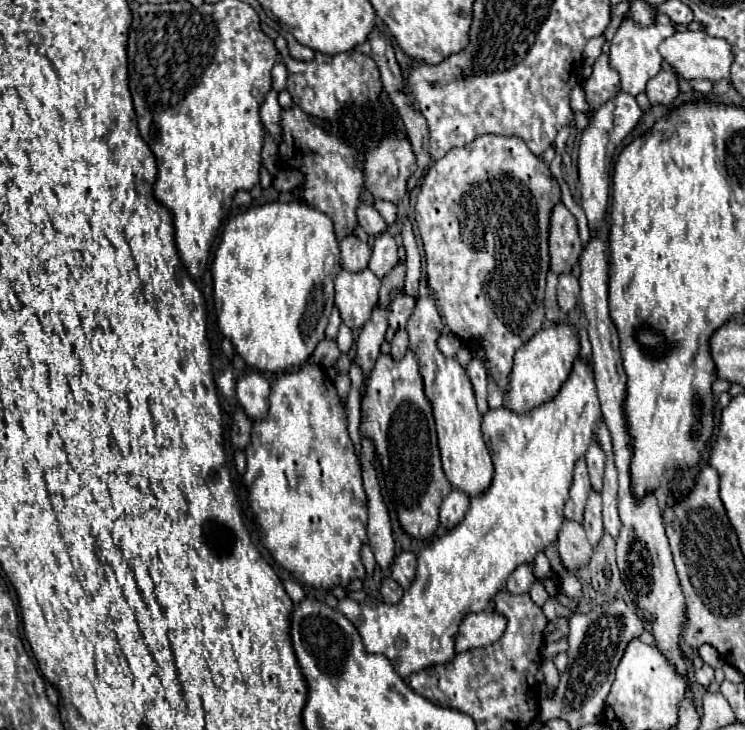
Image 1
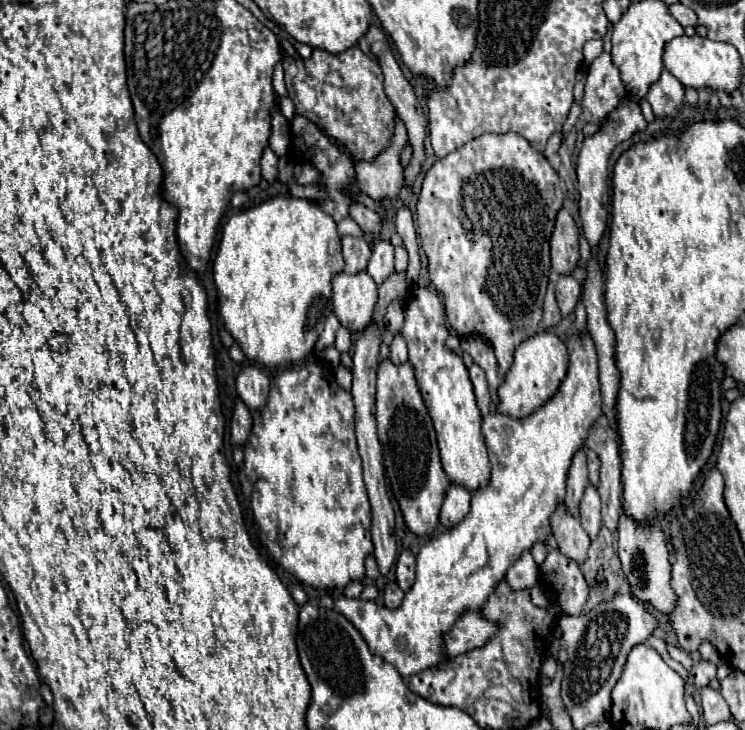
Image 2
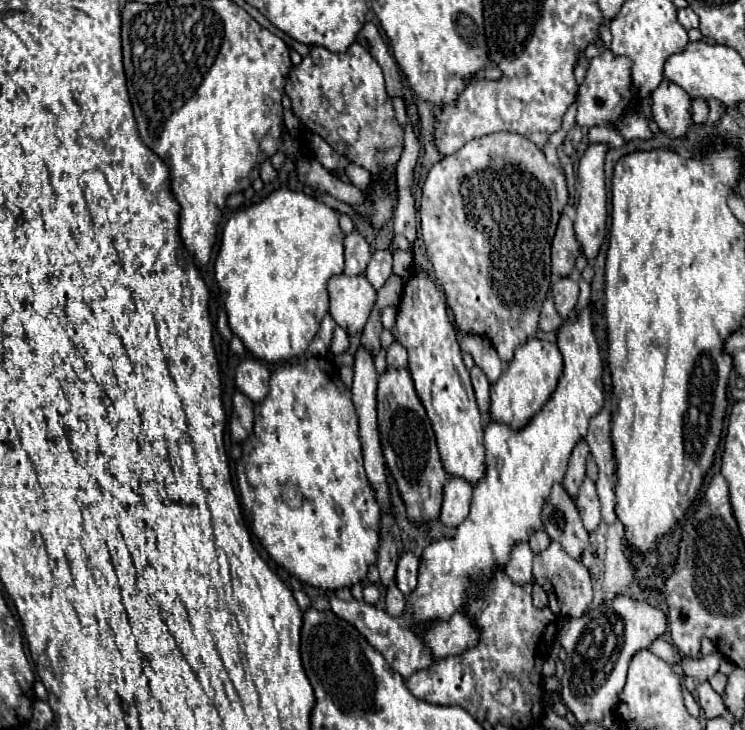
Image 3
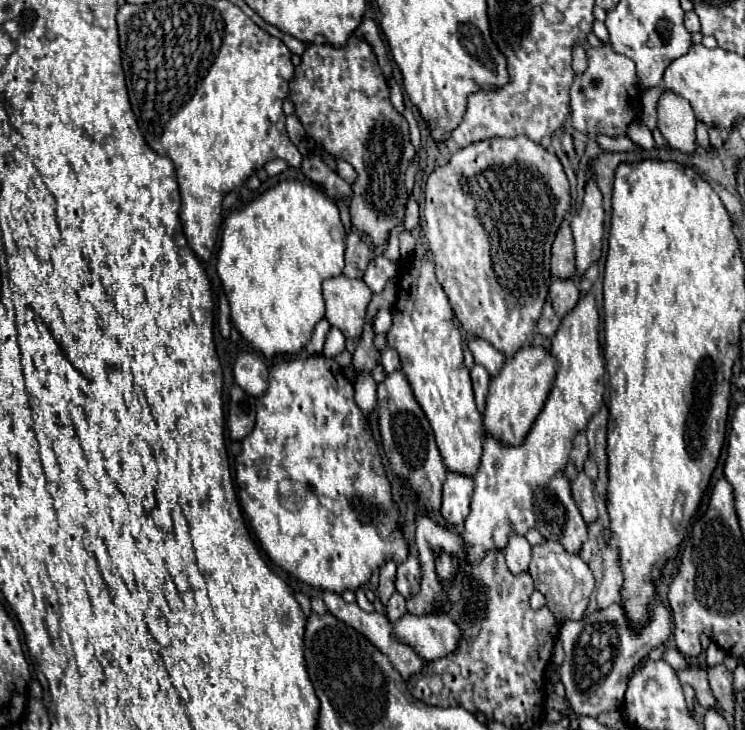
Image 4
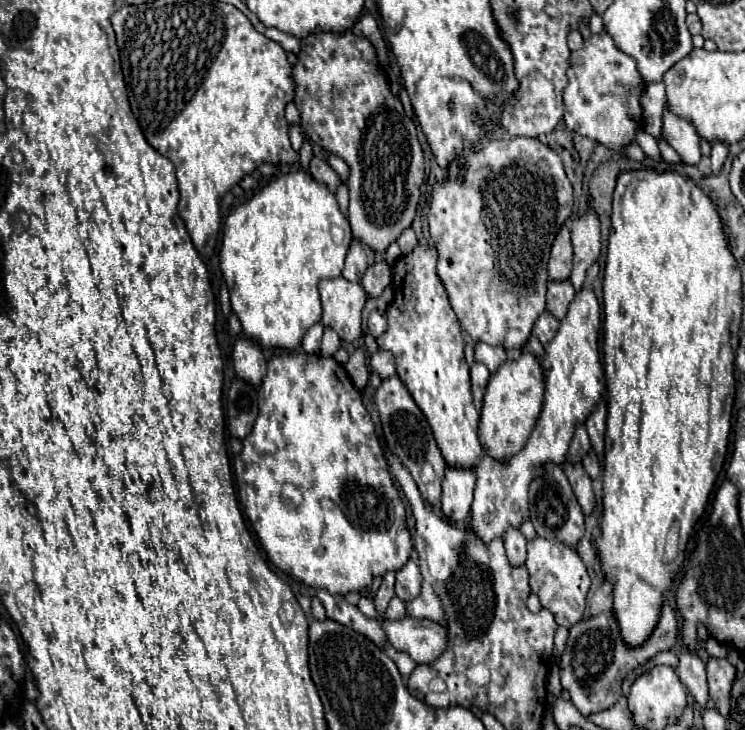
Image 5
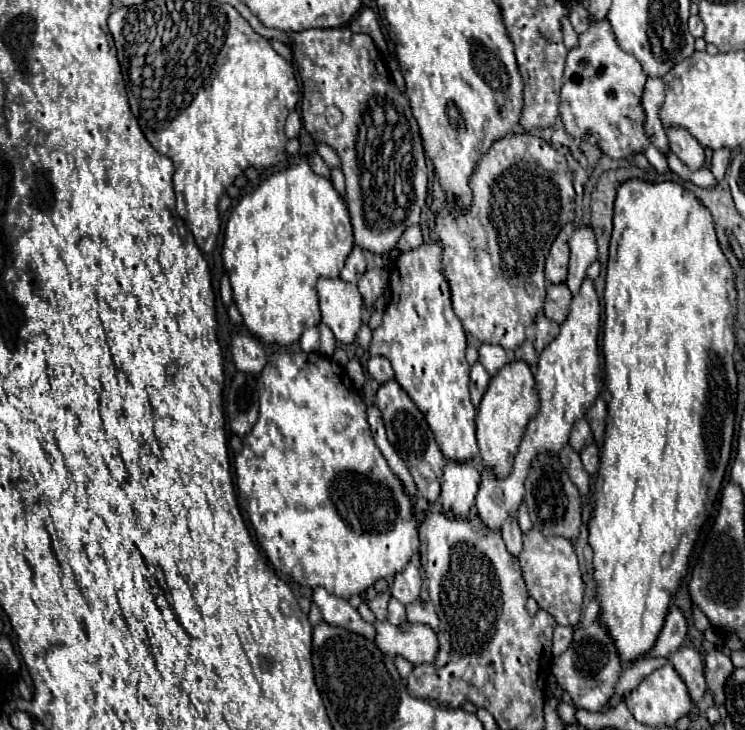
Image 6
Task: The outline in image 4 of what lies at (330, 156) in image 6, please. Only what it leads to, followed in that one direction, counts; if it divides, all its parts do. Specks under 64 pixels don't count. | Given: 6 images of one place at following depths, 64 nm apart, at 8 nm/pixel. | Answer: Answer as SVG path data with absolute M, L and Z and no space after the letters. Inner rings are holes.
M336 160L336 170L338 170L338 174L346 180L346 182L354 182L356 180L356 170L346 162L346 160Z

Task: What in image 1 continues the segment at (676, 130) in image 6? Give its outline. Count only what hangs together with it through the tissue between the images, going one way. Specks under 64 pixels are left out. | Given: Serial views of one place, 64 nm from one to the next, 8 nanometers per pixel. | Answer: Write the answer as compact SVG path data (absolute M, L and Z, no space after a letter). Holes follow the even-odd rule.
M660 70L646 84L646 96L650 104L670 104L678 96L678 78L672 72Z

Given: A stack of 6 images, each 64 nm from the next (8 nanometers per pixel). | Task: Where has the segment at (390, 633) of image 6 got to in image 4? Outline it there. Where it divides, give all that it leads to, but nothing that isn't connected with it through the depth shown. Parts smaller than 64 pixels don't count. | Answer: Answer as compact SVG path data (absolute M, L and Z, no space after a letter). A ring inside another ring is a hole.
M406 614L394 622L394 634L398 640L410 644L426 662L444 658L458 650L462 630L448 614Z

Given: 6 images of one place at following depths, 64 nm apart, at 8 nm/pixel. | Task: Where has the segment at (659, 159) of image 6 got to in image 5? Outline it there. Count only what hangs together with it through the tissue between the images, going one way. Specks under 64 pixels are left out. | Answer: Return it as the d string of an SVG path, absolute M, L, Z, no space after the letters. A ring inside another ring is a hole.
M638 130L636 132L636 140L640 144L640 148L646 152L646 156L650 158L660 158L660 150L658 150L658 144L656 144L656 138L652 138L646 130Z

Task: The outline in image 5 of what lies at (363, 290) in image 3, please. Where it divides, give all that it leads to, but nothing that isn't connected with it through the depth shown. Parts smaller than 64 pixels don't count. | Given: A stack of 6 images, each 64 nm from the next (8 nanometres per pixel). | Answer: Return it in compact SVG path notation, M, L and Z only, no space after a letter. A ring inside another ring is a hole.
M342 276L332 278L332 280L322 280L320 282L320 296L322 296L322 324L334 328L342 340L354 342L362 336L362 308L368 300L366 290L360 286L360 282L350 282Z

